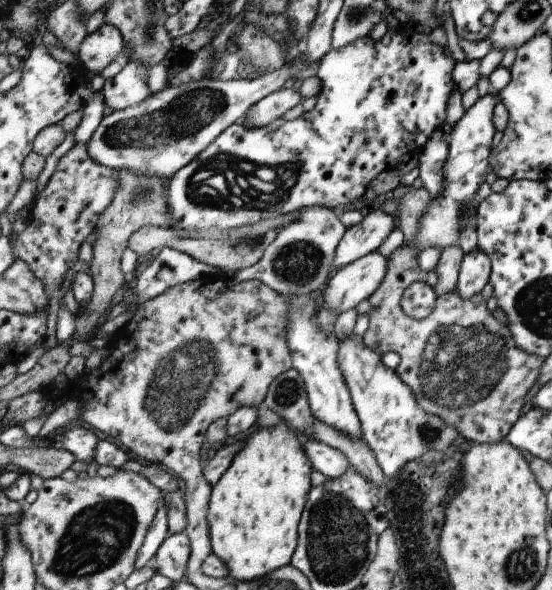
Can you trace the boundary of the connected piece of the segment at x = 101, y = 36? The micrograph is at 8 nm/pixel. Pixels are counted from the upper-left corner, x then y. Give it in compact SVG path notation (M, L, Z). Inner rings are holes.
M103 24L81 42L78 58L85 69L99 75L111 62L120 61L126 47L124 36L117 26Z

